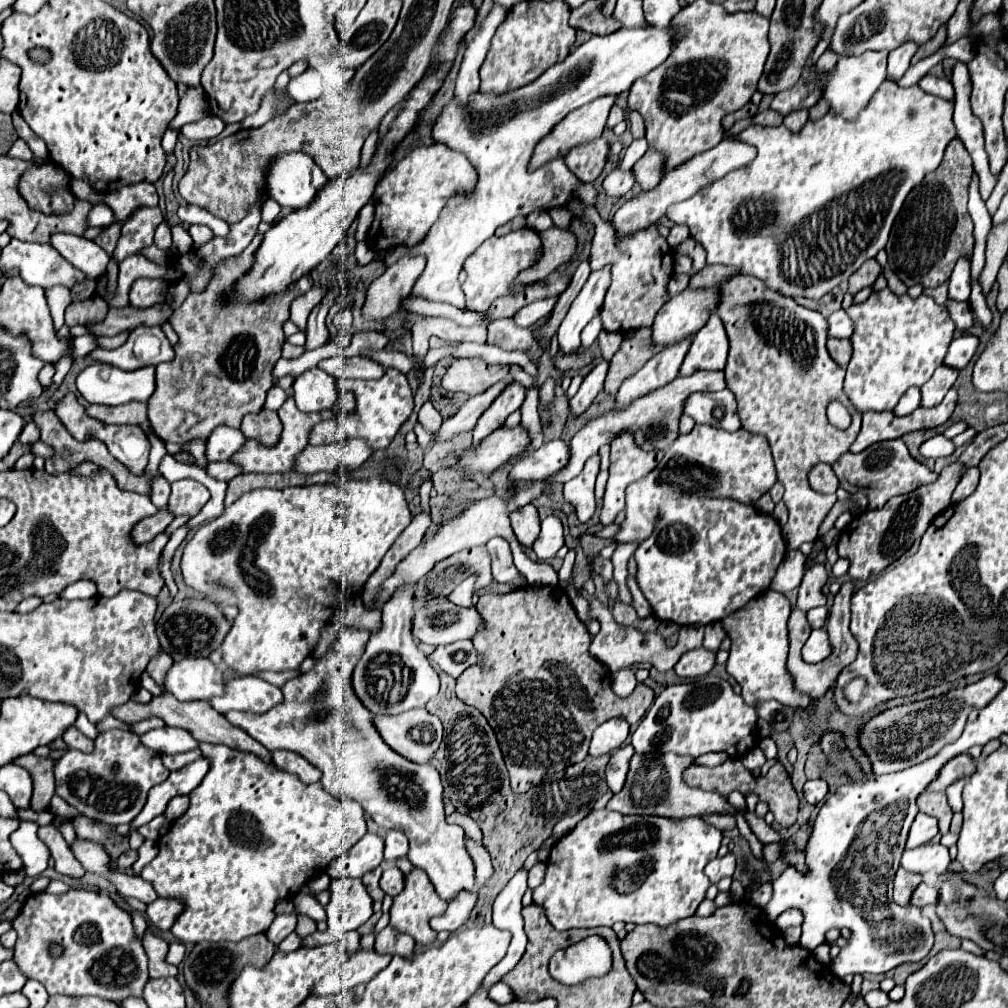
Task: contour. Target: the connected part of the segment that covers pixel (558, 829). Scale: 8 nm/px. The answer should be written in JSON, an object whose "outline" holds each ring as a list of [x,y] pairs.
{"outline":[[[584,807],[579,809],[576,813],[570,813],[570,815],[564,815],[562,819],[554,826],[552,834],[554,837],[559,840],[566,833],[569,833],[576,824],[581,821],[584,817],[588,816],[590,813],[590,807]]]}

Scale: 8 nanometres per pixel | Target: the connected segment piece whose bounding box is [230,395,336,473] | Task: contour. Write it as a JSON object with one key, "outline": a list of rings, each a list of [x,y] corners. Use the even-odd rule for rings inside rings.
{"outline":[[[292,395],[286,399],[286,403],[278,409],[280,421],[284,425],[284,431],[280,435],[280,441],[274,447],[262,445],[256,439],[246,439],[246,443],[230,457],[232,463],[242,467],[242,473],[284,473],[284,471],[292,471],[296,465],[296,457],[310,445],[310,431],[316,423],[320,423],[322,419],[334,419],[336,413],[334,411],[320,411],[320,413],[300,413],[296,409],[296,403],[292,401]]]}

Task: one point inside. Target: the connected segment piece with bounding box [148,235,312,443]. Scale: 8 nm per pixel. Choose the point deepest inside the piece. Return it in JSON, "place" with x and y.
{"place":[223,360]}

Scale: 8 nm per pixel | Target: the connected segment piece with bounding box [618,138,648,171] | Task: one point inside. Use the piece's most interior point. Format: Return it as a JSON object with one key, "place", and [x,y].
{"place":[638,147]}

